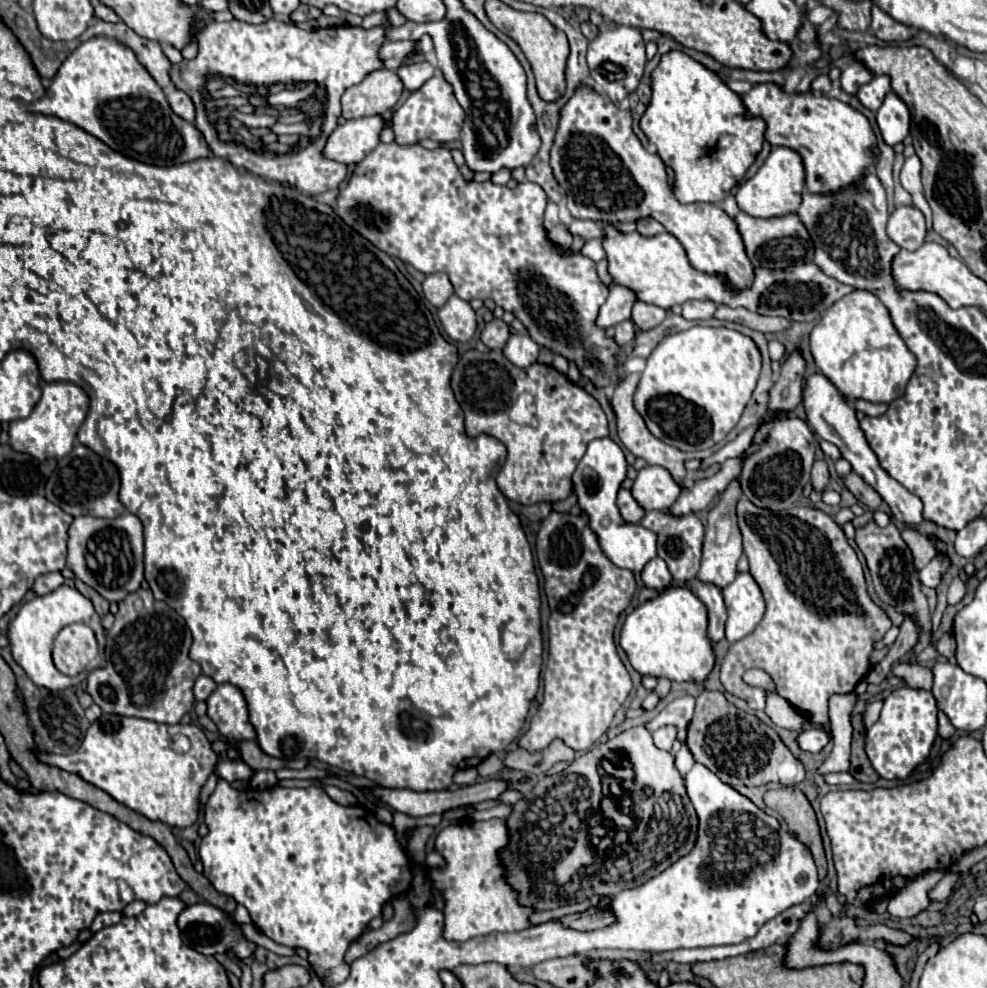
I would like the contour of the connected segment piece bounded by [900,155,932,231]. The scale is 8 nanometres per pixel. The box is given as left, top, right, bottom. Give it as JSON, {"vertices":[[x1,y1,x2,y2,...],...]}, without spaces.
{"vertices":[[912,155,906,159,904,167,902,167,902,173,900,173,900,181,904,185,906,191,912,193,914,197,914,205,924,213,926,217,926,225,928,225,928,231,932,229,932,211,922,195,922,183,920,183,920,159,918,155]]}

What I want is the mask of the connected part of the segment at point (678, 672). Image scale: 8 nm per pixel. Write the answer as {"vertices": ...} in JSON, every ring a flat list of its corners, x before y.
{"vertices":[[666,589,658,597,638,605,626,615,620,631,620,647,626,651,630,665,640,675,702,683,714,667,714,651,706,637,706,625,706,607,692,589]]}

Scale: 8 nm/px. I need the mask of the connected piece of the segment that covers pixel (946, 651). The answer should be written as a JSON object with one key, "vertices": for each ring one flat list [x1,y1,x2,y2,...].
{"vertices":[[946,635,944,639,938,639,936,643,932,643,932,647,936,647,936,651,942,653,944,657,952,657,954,651,956,651,956,643,954,643,954,639,950,635]]}

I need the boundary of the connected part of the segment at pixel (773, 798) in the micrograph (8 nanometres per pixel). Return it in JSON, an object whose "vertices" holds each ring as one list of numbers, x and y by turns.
{"vertices":[[784,787,784,789,770,789,764,793,764,803,770,809,776,809,784,821,788,823,788,831,802,841,814,855,818,877,826,877,826,855,822,847,822,837,818,829,818,821,814,809,806,795,798,787]]}

